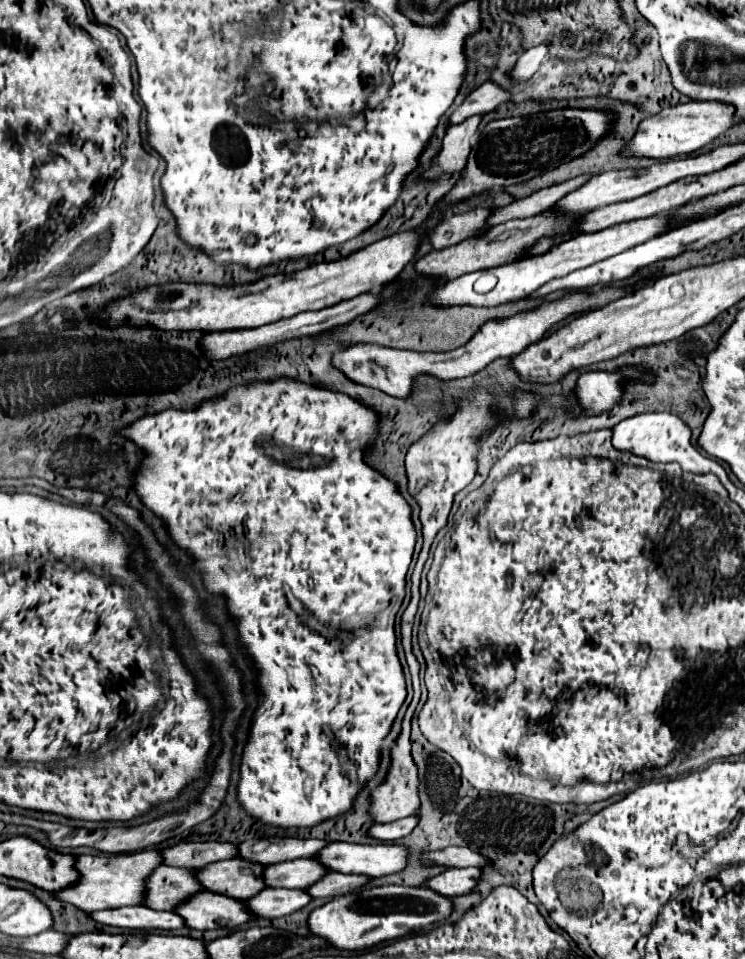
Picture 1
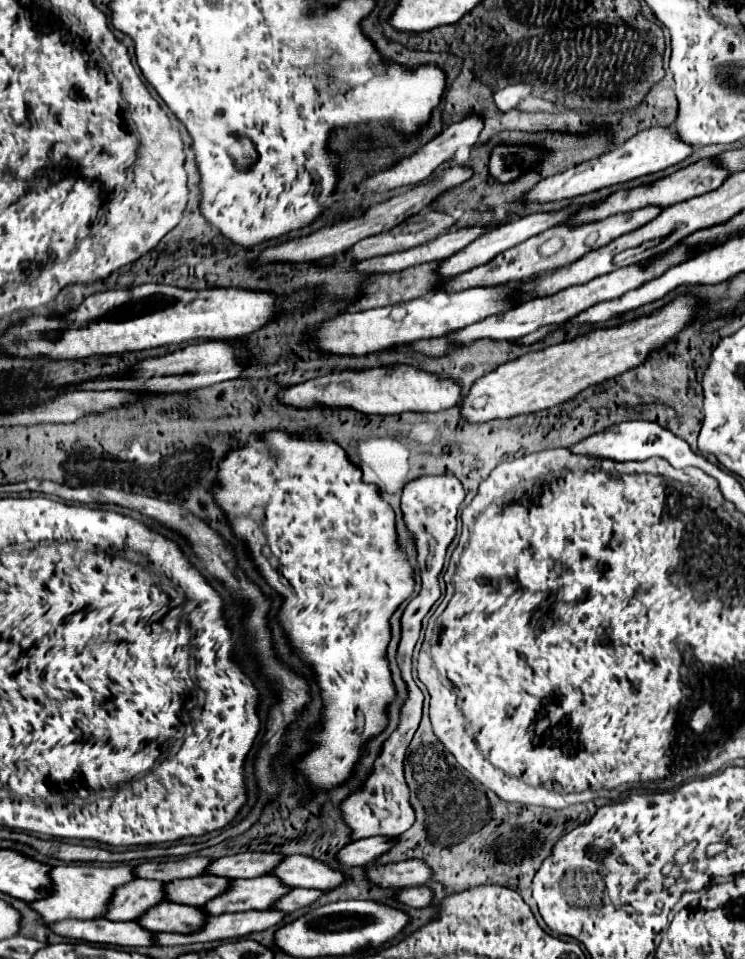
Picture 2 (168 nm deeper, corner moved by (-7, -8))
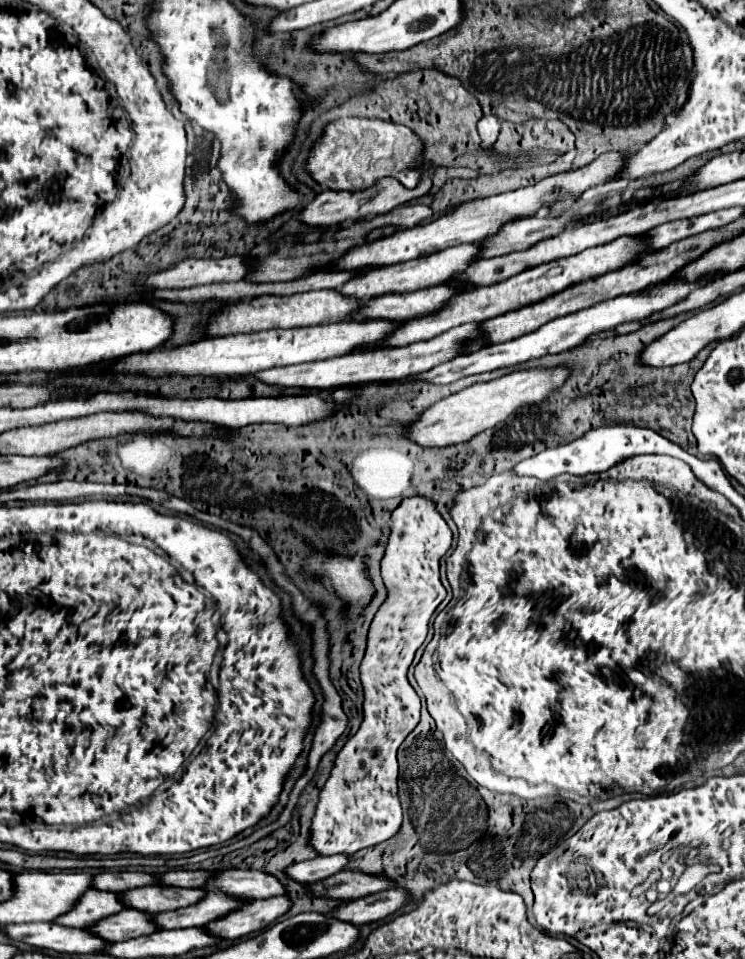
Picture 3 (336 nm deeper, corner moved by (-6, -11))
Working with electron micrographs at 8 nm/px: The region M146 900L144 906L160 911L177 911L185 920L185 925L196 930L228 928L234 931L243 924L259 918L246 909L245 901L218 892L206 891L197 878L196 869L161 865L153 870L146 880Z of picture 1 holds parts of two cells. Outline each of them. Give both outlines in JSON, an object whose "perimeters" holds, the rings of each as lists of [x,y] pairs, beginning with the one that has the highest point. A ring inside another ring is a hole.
{"perimeters":[[[[165,864],[153,870],[149,879],[146,880],[146,888],[146,900],[143,905],[160,911],[176,911],[176,908],[189,900],[189,897],[195,896],[198,892],[206,891],[197,878],[196,869]]],[[[198,892],[176,908],[185,925],[196,930],[228,928],[234,931],[259,918],[246,909],[245,901],[218,892]]]]}

